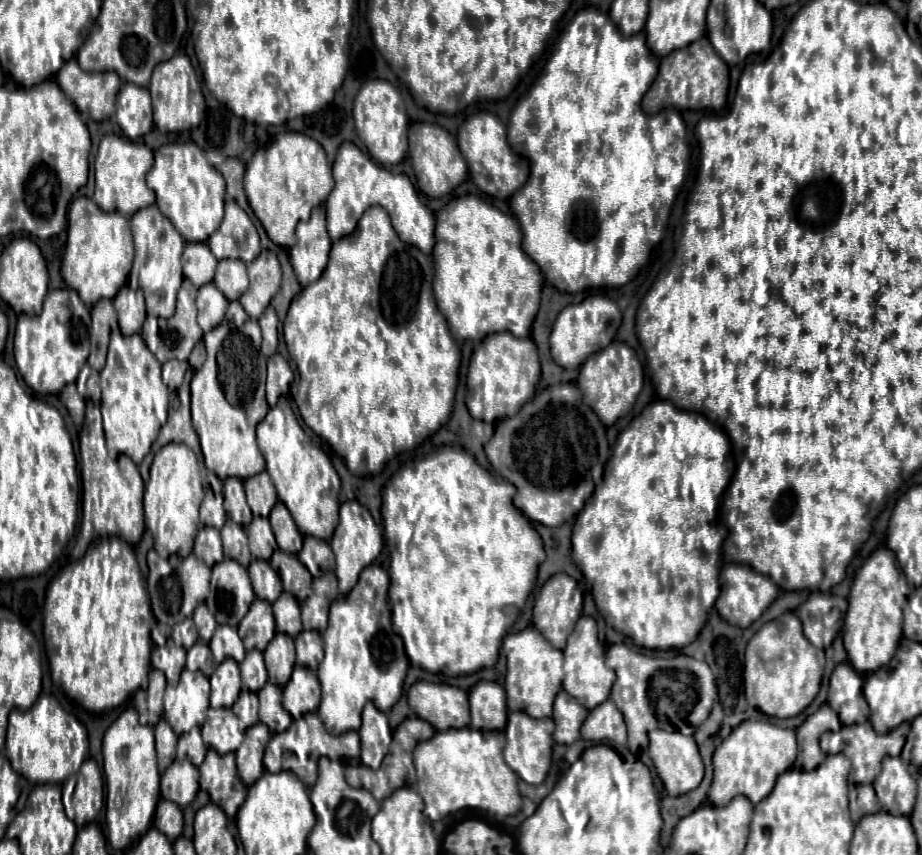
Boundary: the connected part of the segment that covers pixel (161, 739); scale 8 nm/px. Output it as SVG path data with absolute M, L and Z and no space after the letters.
M160 720L158 726L154 726L154 734L156 734L158 768L160 768L160 772L164 772L170 766L170 762L174 760L178 736L174 734L174 730L170 730L170 726L166 726L166 720Z

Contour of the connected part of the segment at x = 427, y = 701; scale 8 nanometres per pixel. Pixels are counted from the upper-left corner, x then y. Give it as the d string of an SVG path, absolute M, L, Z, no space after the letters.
M416 682L408 690L408 704L436 730L470 726L468 694L456 686Z

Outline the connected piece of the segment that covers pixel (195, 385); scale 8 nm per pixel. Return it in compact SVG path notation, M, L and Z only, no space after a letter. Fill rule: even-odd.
M224 320L220 326L204 334L208 356L204 366L196 370L190 382L191 418L194 430L198 434L206 468L214 472L220 480L226 480L230 476L246 480L254 474L260 474L266 466L256 444L257 426L270 408L264 396L266 358L260 352L262 336L256 320L248 320L240 330L232 330L230 334L228 332L230 326ZM218 378L222 378L222 386L226 386L226 394L238 394L239 405L228 404L222 386L218 384Z

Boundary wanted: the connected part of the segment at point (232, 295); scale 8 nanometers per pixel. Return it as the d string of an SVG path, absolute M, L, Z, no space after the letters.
M222 260L222 262L218 262L214 284L218 286L218 290L228 300L238 300L244 294L246 286L248 286L246 264L238 262L238 260Z

